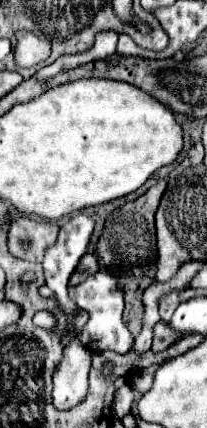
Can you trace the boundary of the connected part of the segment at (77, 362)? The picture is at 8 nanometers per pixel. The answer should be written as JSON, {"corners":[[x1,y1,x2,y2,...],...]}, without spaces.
{"corners":[[80,308,74,312,74,340,70,340,70,348,64,348,64,358,54,370,54,390,52,404,58,410,72,410,86,398,88,392,88,370,92,362,92,354,82,348,78,336,86,324,88,316]]}

